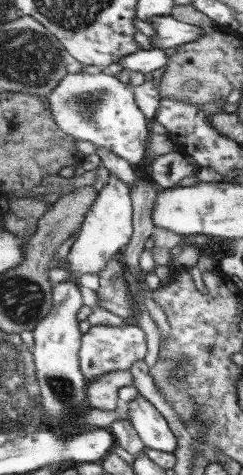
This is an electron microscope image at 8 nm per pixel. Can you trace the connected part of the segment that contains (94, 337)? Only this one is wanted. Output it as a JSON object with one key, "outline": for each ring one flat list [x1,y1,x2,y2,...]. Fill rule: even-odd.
{"outline":[[133,321,124,327,90,326,82,338,82,372,88,382,92,382,113,371,130,370,136,361,145,359,148,349,146,331]]}

